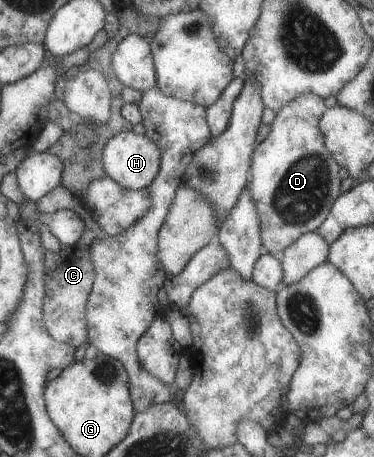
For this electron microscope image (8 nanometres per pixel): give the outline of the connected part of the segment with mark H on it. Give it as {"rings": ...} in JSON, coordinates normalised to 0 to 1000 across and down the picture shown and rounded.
{"rings":[[[356,284],[324,289],[294,304],[275,326],[267,359],[283,383],[299,387],[310,400],[337,414],[369,418],[401,409],[406,396],[422,387],[430,350],[433,326],[422,322],[422,313],[390,300],[390,293],[366,293]]]}

